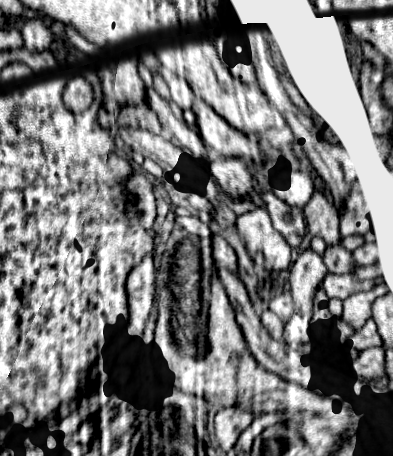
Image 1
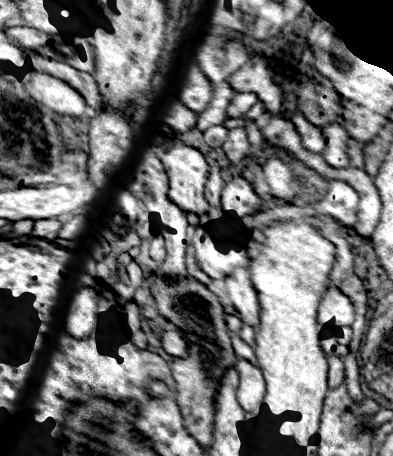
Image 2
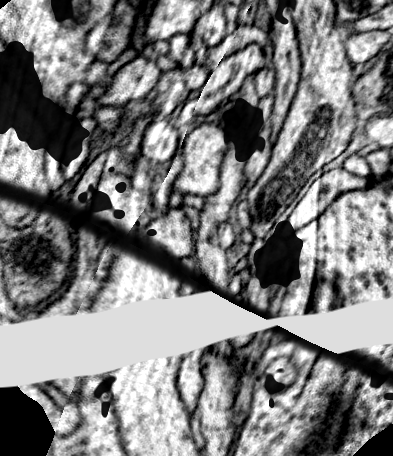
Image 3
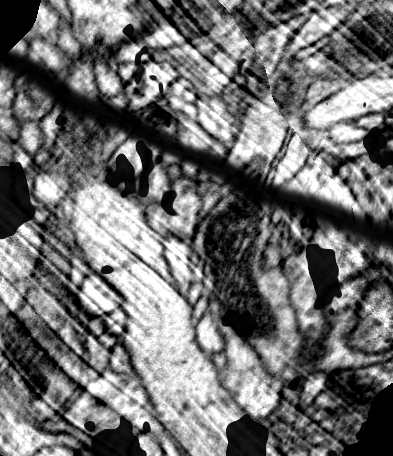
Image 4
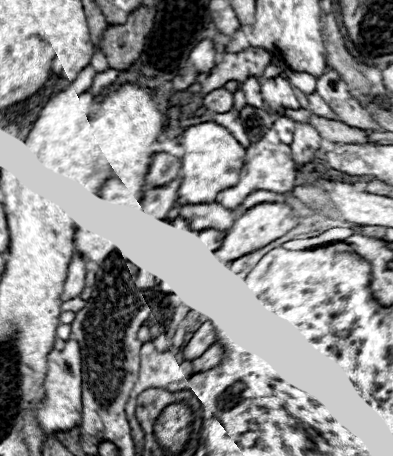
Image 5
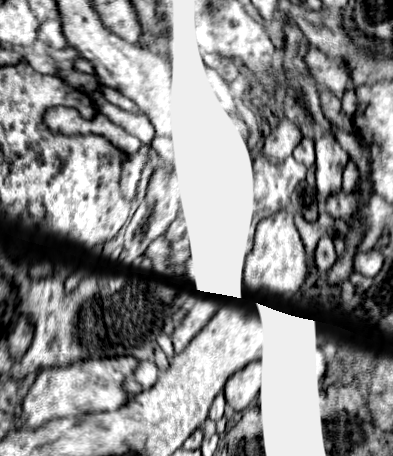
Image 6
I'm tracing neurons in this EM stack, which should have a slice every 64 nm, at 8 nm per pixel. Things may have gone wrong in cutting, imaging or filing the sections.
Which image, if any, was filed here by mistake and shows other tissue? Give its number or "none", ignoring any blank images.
none

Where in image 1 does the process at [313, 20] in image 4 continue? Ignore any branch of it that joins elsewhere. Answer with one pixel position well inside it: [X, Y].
[228, 423]

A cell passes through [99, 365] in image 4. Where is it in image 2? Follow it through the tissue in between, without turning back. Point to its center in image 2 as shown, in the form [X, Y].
[343, 275]

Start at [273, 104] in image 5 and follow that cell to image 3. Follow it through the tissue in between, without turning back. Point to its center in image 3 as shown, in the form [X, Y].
[221, 79]

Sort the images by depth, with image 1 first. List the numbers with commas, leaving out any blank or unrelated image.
1, 3, 2, 4, 6, 5

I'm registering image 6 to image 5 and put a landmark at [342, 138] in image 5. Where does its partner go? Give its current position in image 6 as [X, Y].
[289, 82]

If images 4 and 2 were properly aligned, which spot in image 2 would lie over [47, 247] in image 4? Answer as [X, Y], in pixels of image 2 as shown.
[373, 254]

